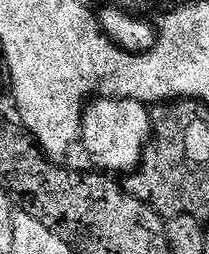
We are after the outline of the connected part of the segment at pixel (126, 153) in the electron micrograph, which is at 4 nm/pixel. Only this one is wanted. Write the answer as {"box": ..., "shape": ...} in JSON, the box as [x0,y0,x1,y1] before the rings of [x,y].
{"box":[81,99,152,175],"shape":[[[98,99],[87,104],[82,115],[81,148],[86,148],[86,153],[94,164],[91,166],[106,175],[127,175],[137,170],[151,136],[152,113],[140,101]]]}

